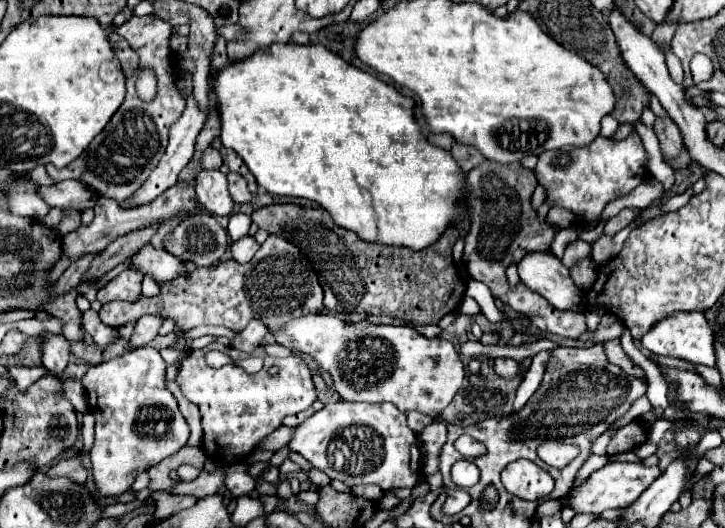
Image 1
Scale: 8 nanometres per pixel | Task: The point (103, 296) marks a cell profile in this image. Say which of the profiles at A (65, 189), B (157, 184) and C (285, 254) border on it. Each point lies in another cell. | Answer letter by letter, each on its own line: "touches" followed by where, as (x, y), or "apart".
A: apart
B: apart
C: touches (123, 300)

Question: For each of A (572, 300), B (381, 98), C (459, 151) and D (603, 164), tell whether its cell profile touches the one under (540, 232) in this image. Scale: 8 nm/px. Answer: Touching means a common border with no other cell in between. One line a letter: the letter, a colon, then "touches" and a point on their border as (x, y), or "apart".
A: touches (532, 252)
B: touches (465, 186)
C: touches (475, 167)
D: touches (535, 177)

